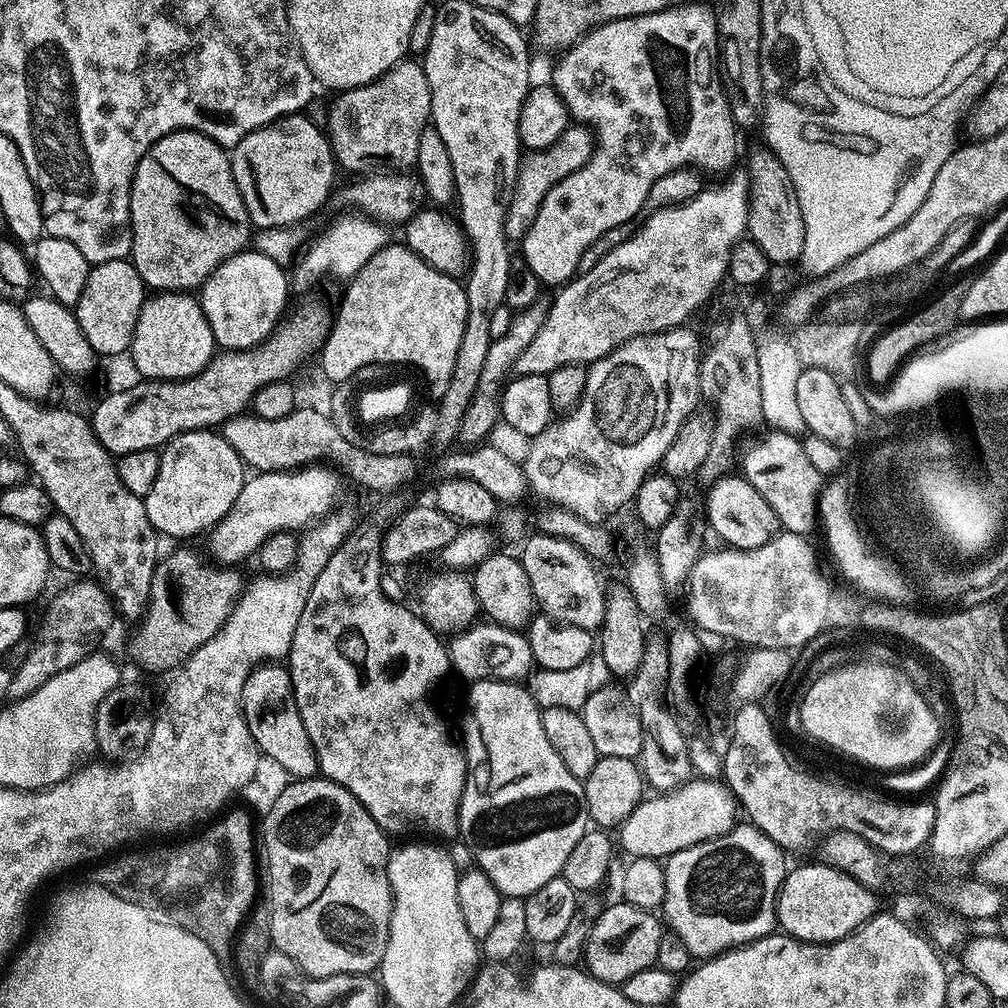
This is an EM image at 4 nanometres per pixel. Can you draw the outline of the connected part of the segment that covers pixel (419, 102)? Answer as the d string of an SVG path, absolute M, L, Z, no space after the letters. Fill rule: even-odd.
M405 58L399 64L395 64L390 70L386 70L378 79L372 80L369 84L363 84L357 88L345 88L339 93L340 96L328 108L328 128L326 124L326 135L328 145L332 147L332 155L335 156L337 165L341 169L349 168L352 174L364 174L369 170L408 170L415 165L418 158L418 138L424 127L430 124L432 118L432 99L430 98L430 82L424 73L423 63L412 61L412 58Z

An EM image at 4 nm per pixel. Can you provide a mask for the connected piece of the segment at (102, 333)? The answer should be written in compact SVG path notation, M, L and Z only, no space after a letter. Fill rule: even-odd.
M131 259L111 260L89 267L86 290L75 306L76 321L86 334L86 342L96 351L97 357L122 354L132 347L134 326L146 299L146 285Z

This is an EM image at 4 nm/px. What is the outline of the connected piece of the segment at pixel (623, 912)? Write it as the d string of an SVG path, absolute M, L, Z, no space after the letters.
M623 902L612 904L608 909L605 907L601 911L599 919L595 921L593 928L589 932L588 940L584 944L583 967L590 975L602 982L623 986L626 978L631 978L633 974L638 974L638 970L646 970L655 965L661 935L662 920L655 911L647 912L638 906L630 906Z

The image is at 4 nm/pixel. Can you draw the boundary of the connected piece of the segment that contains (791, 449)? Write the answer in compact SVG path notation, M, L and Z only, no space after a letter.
M769 431L765 440L760 440L744 456L744 470L742 476L752 484L758 492L772 507L773 517L780 519L780 528L786 532L796 532L800 536L807 537L812 527L818 524L817 505L818 497L822 491L822 474L806 459L804 445L795 435L788 435L778 431Z

